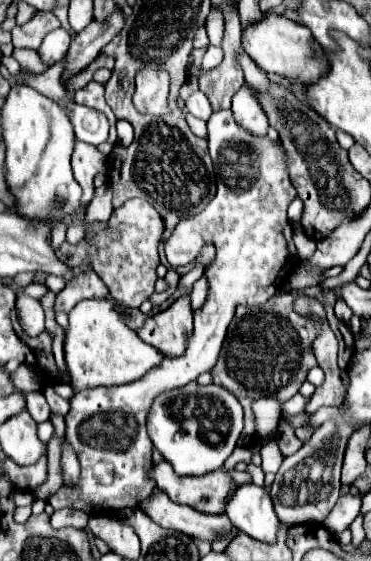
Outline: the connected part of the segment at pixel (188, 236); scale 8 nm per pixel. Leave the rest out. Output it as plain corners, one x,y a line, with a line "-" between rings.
219,110
213,112
209,122
209,154
215,166
217,174
217,194
215,198
205,206
203,212
188,216
179,221
173,234
165,240
165,255
171,267
185,266
195,261
201,248
208,244
215,244
217,254
213,264
207,268
205,276
209,280
209,294
205,304
195,310
195,328
193,336
189,338
187,350
183,356
177,358
165,358
159,368
153,368
153,372
147,372
143,380
135,380
131,384
115,386
115,388
93,388
93,390
83,390
71,398
71,410
65,416
67,422
67,442
75,448
79,462
81,462
81,478
75,488
65,488
61,486
55,496
51,496
49,504
59,510
59,508
77,508
85,510
89,514
101,514
101,512
111,512
111,510
121,510
121,508
135,508
139,500
147,498
155,484
147,476
147,470
151,468
151,440
145,430
145,416
155,400
165,390
185,386
187,382
197,380
199,374
209,372
219,356
221,344
225,340
225,332
233,320
235,308
239,304
251,304
257,302
259,306
267,302
271,296
275,296
281,288
281,278
289,274
291,266
295,266
297,252
293,244
293,228
287,220
287,206
289,202
297,196
295,188
291,186
287,164
285,164
285,148
277,140
273,142
269,136
251,136
249,132
243,132
239,124
235,124
231,110

